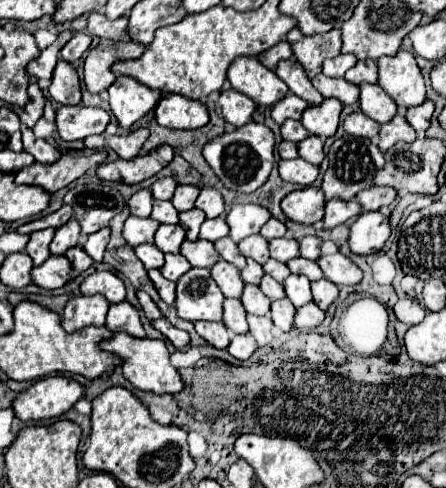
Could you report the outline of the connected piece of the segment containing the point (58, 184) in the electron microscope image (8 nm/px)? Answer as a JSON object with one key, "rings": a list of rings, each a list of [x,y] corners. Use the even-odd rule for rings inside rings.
{"rings":[[[100,150],[90,156],[62,156],[54,164],[38,164],[34,162],[28,168],[22,168],[16,174],[16,184],[28,184],[28,186],[40,186],[46,192],[54,194],[60,188],[66,188],[70,182],[78,180],[88,168],[100,166],[106,162],[108,152]]]}

